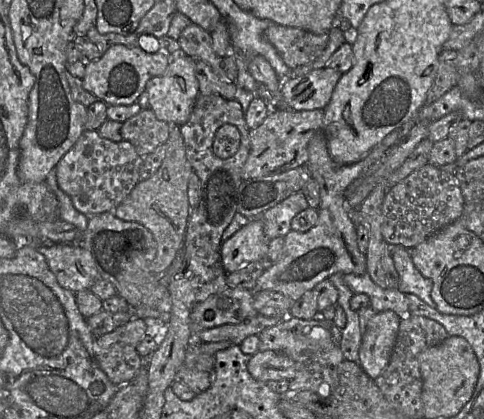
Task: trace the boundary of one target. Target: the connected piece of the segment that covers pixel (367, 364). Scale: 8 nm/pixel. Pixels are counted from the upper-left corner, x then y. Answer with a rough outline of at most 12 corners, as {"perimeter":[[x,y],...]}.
{"perimeter":[[382,311],[367,323],[359,364],[375,380],[387,367],[401,319]]}

